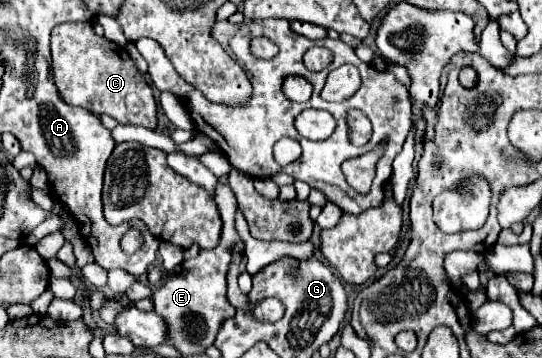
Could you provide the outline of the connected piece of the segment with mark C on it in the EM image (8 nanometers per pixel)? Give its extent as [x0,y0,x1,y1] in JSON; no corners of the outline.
[52,21,156,129]

